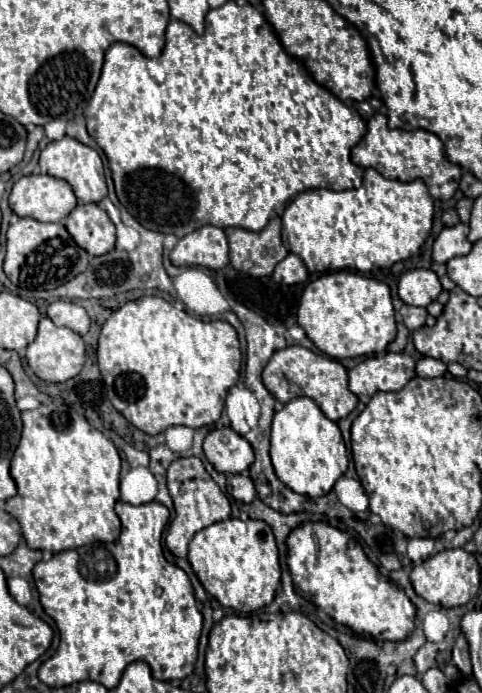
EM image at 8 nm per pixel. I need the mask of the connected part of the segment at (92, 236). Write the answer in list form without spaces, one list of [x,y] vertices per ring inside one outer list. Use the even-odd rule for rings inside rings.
[[[78,203],[64,221],[72,239],[94,257],[106,255],[114,249],[116,227],[108,213],[96,203]]]

